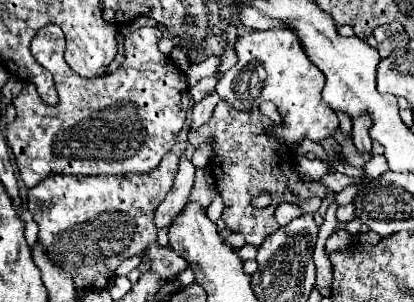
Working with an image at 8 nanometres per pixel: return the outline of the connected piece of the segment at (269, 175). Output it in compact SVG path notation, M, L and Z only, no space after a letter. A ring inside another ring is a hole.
M221 100L215 106L215 112L207 124L201 128L195 128L189 132L189 142L197 148L201 144L211 142L215 156L209 162L209 168L215 176L219 194L223 198L225 210L223 210L223 222L229 230L241 232L247 240L247 244L259 246L269 234L273 234L279 224L275 220L275 208L281 202L299 202L311 196L325 198L327 188L321 182L305 182L295 170L295 152L293 150L279 150L281 142L271 136L271 120L263 116L259 110L251 112L239 112L229 102ZM261 192L271 192L273 202L263 208L255 210L249 202L259 196Z

